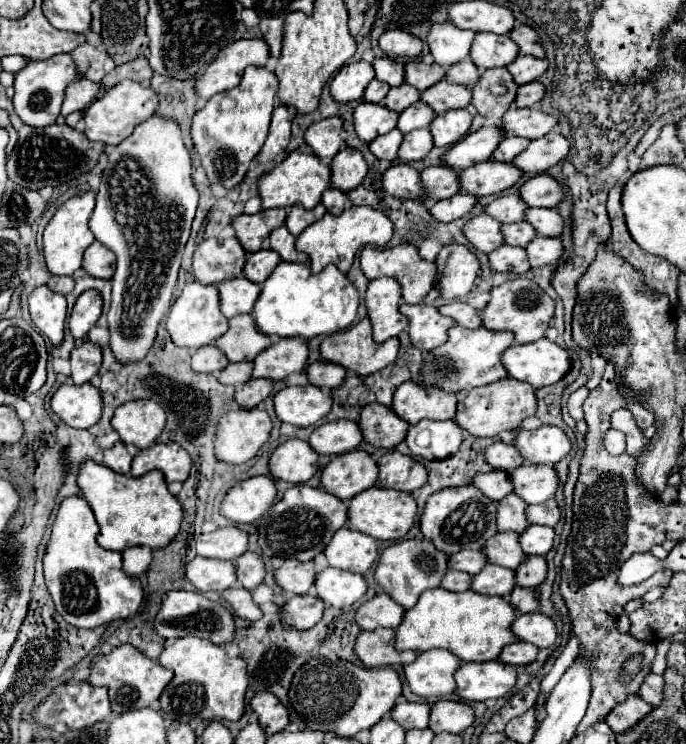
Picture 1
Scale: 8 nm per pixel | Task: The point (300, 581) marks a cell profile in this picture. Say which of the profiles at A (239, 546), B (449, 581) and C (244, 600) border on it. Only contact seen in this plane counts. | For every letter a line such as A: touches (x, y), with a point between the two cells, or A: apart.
A: apart
B: apart
C: apart

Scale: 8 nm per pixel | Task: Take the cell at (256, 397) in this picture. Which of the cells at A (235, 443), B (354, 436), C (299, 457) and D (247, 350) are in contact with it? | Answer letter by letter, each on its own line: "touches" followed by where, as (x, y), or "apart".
A: touches (247, 408)
B: apart
C: apart
D: apart

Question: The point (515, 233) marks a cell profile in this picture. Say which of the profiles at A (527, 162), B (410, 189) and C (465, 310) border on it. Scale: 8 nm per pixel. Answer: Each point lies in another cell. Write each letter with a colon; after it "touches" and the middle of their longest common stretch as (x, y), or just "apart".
A: apart
B: apart
C: apart

